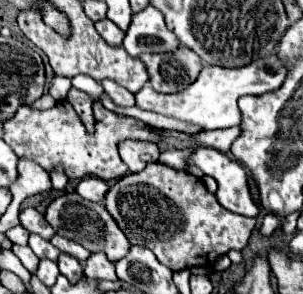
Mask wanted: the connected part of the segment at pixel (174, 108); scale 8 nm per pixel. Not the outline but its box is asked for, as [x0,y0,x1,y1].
[134,52,286,130]

